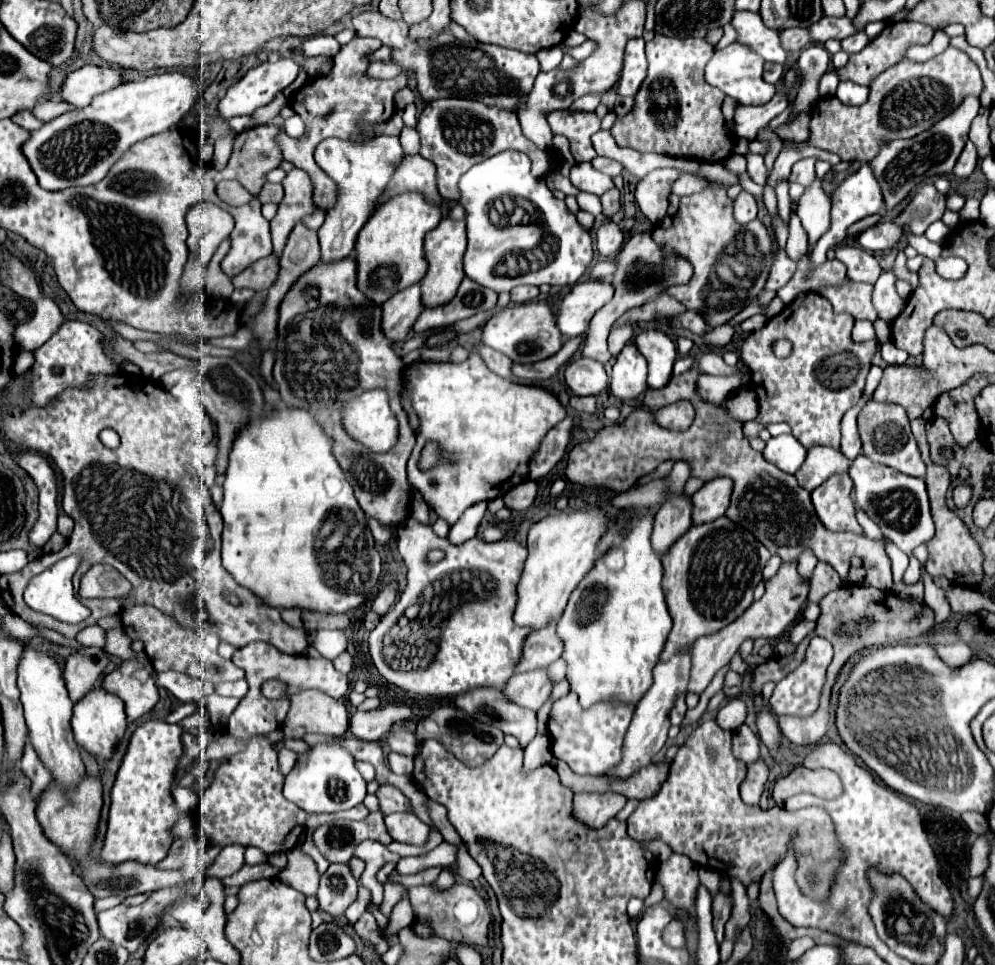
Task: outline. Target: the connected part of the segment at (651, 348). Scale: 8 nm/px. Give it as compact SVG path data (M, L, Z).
M644 331L636 337L636 347L648 361L648 387L664 387L672 377L676 343L662 331Z

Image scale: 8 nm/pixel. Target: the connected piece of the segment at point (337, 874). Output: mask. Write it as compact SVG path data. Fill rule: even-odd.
M332 863L326 875L320 879L318 903L320 909L330 913L332 917L342 915L350 903L356 901L358 881L352 875L348 863Z

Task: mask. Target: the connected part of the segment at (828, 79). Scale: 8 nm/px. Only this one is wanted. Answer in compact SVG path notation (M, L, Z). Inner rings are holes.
M835 69L826 72L819 82L820 96L821 97L834 96L839 82L840 79Z

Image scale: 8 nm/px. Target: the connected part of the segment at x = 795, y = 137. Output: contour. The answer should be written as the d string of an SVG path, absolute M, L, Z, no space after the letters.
M802 113L795 120L788 124L782 124L775 129L776 135L786 141L805 141L808 137L808 126L811 120L811 113Z

